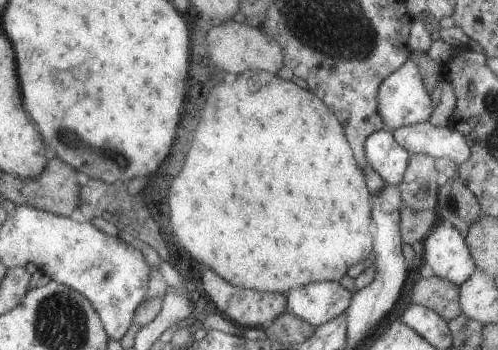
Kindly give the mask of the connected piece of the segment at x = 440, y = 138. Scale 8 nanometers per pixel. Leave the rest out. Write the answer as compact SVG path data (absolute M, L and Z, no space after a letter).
M427 121L403 126L391 132L395 141L411 156L427 154L435 159L449 158L460 165L471 155L465 136L448 126L433 126Z

